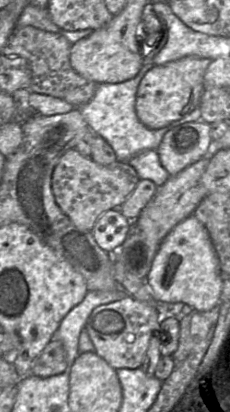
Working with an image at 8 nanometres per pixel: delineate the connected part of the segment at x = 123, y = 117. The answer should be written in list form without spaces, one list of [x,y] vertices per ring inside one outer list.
[[[143,64],[137,76],[121,83],[98,84],[96,93],[91,101],[80,107],[82,115],[89,127],[112,146],[119,161],[129,162],[131,158],[144,151],[158,150],[163,136],[167,131],[181,124],[201,120],[201,111],[197,107],[190,114],[161,129],[149,129],[140,122],[136,114],[137,91],[144,76],[153,66],[155,65]]]

